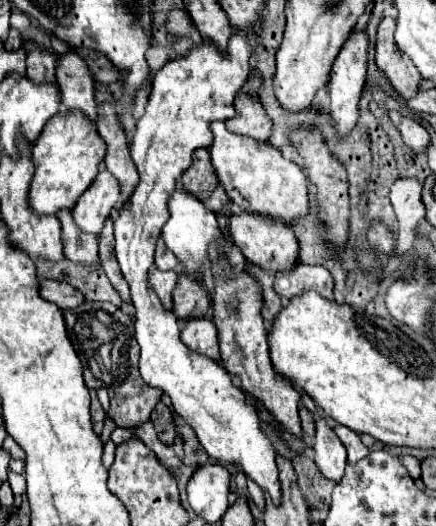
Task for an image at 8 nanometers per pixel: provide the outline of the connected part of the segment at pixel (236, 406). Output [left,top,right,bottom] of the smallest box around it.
[114,28,282,506]

